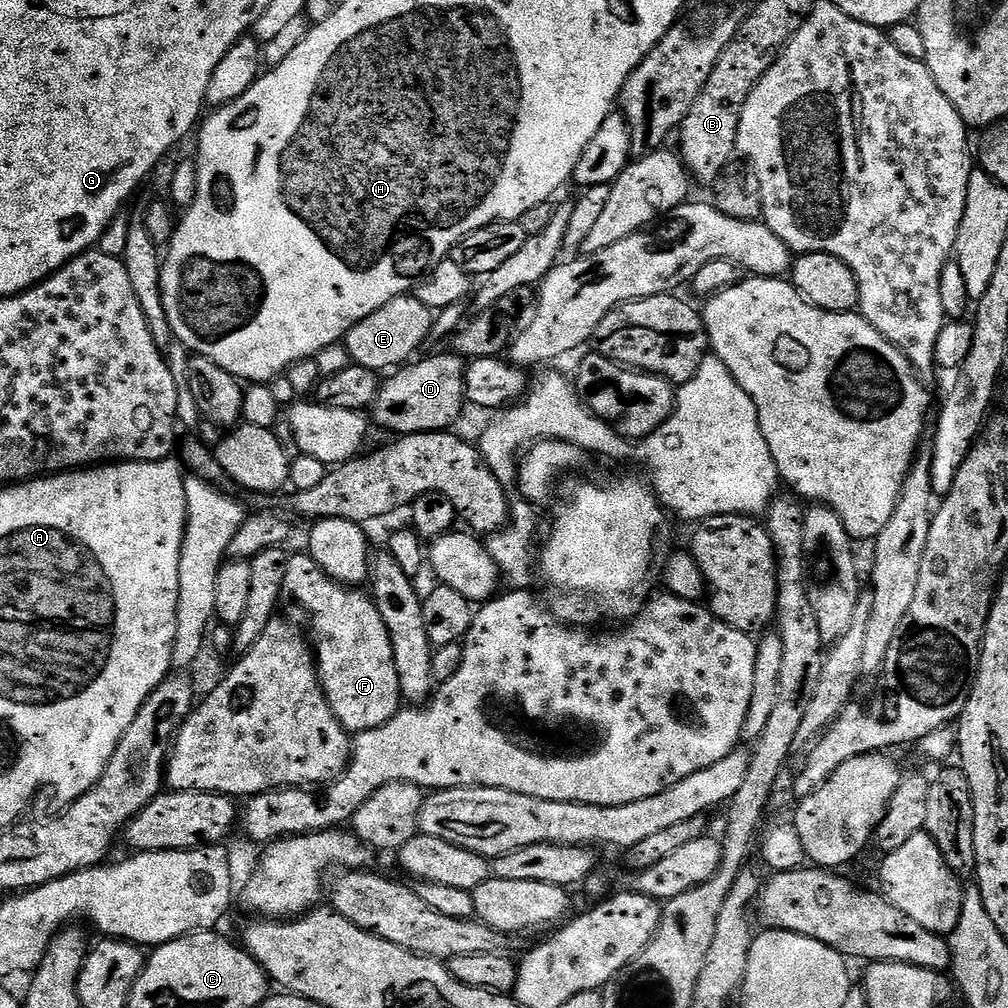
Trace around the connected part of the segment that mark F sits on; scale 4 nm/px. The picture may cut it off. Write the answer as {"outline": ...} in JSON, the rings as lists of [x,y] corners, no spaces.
{"outline":[[[301,554],[289,555],[284,579],[284,596],[294,603],[301,604],[308,611],[308,620],[312,623],[310,640],[314,645],[316,671],[320,674],[320,687],[328,700],[330,710],[338,718],[338,722],[349,734],[374,730],[390,718],[394,718],[402,708],[402,697],[398,686],[398,670],[394,670],[394,650],[390,646],[390,634],[386,630],[386,622],[382,622],[382,614],[378,614],[376,604],[371,595],[364,596],[352,586],[334,582],[314,562],[311,556]]]}

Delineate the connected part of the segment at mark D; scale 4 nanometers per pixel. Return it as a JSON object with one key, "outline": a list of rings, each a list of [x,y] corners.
{"outline":[[[451,350],[438,355],[428,354],[422,358],[425,360],[409,362],[381,383],[380,393],[370,409],[370,420],[375,427],[377,424],[388,432],[396,432],[392,434],[397,437],[419,432],[443,432],[453,427],[460,411],[466,408],[466,360]]]}

